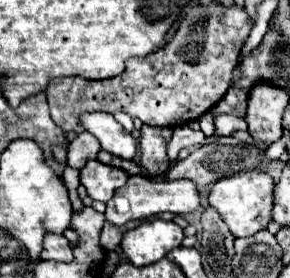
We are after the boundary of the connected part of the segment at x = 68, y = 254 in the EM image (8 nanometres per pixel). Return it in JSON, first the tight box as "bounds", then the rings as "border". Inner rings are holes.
{"bounds":[40,235,72,261],"border":[[[46,235],[44,249],[40,253],[40,259],[52,259],[52,261],[72,261],[72,249],[68,245],[68,239],[64,235]]]}

